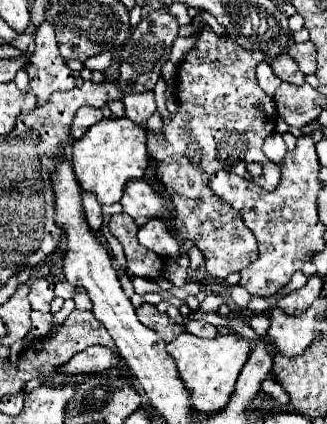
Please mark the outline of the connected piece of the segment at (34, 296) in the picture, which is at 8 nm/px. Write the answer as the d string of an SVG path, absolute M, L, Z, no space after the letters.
M36 278L34 284L30 286L30 294L28 294L32 310L48 314L52 298L54 298L54 284L50 284L46 278Z

